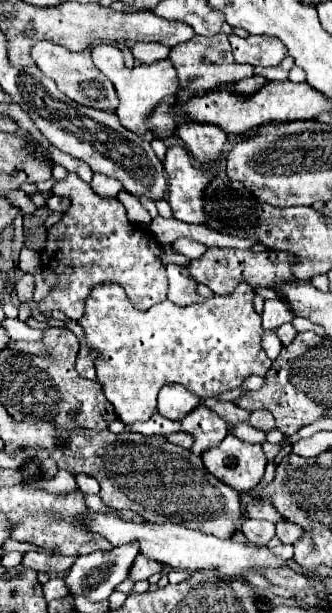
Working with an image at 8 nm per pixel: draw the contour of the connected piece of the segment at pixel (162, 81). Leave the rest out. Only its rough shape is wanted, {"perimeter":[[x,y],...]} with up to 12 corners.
{"perimeter":[[117,46],[93,50],[119,94],[121,124],[149,134],[157,104],[173,104],[179,78],[169,58],[125,68]]}

